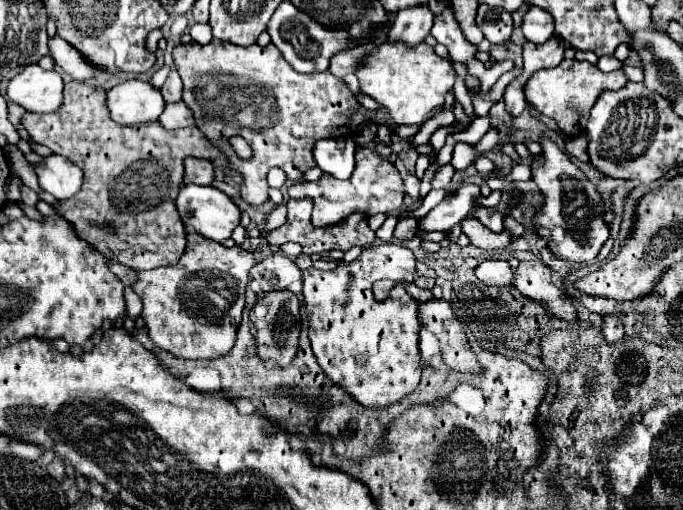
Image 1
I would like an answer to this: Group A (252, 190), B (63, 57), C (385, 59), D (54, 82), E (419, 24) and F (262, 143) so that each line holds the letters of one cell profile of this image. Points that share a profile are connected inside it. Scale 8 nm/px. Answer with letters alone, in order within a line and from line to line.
A F
B
C
D
E

